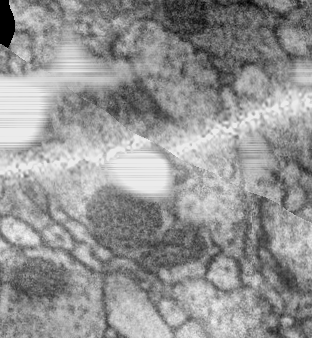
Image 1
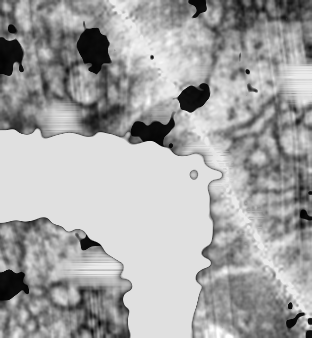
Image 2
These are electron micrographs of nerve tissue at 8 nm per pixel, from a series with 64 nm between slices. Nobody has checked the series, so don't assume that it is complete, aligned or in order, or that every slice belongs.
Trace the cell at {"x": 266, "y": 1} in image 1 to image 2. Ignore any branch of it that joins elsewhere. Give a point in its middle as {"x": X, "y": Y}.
{"x": 60, "y": 16}

